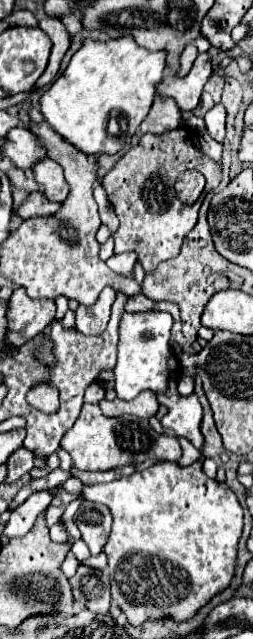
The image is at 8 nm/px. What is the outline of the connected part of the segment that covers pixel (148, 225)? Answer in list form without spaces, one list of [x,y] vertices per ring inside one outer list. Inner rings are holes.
[[[178,127],[162,135],[142,135],[136,147],[126,151],[110,173],[102,179],[108,199],[120,219],[120,227],[114,233],[116,253],[136,251],[146,273],[154,271],[158,263],[172,259],[180,253],[184,237],[194,229],[198,221],[198,209],[202,203],[184,205],[176,193],[174,183],[186,169],[196,169],[206,177],[206,189],[212,191],[222,179],[220,163],[204,157],[198,151],[198,133]]]

